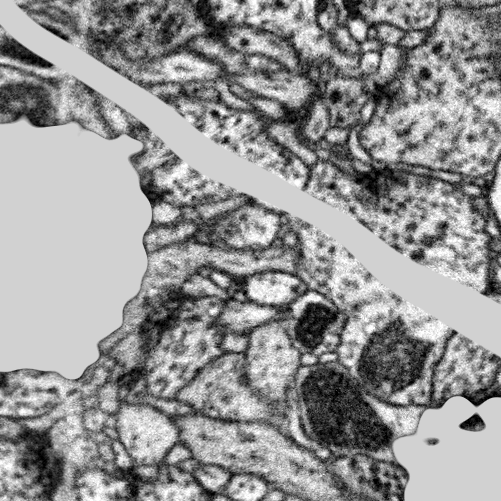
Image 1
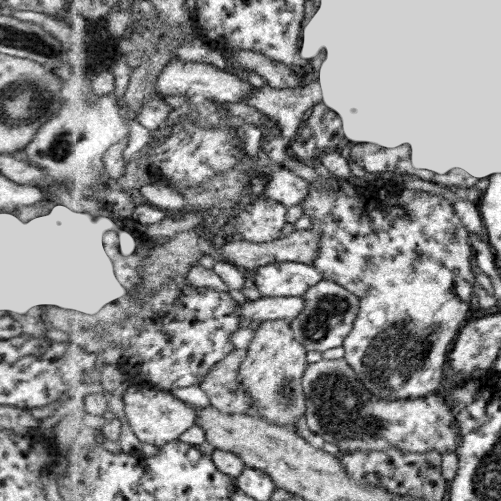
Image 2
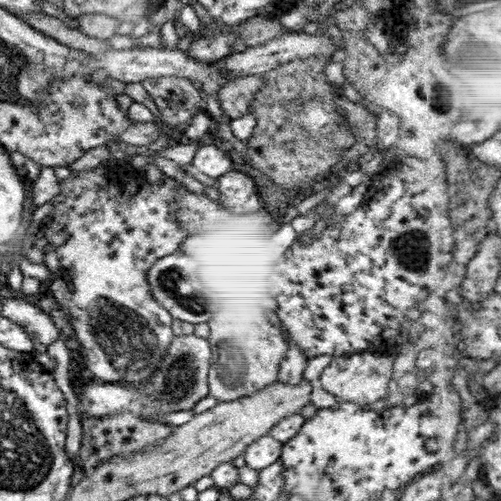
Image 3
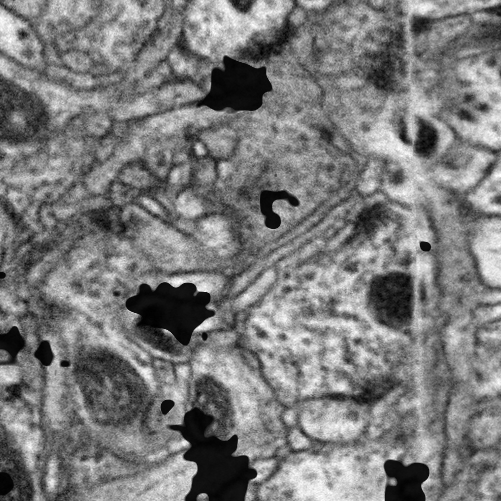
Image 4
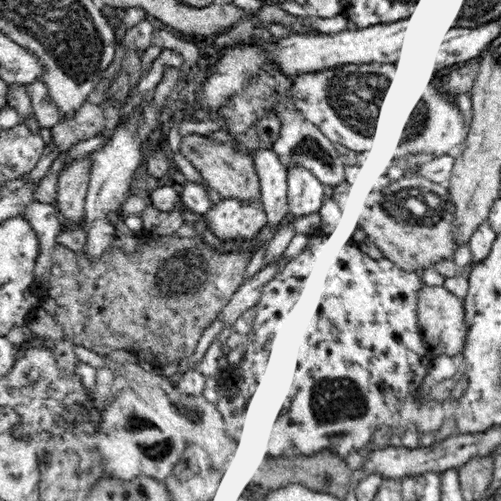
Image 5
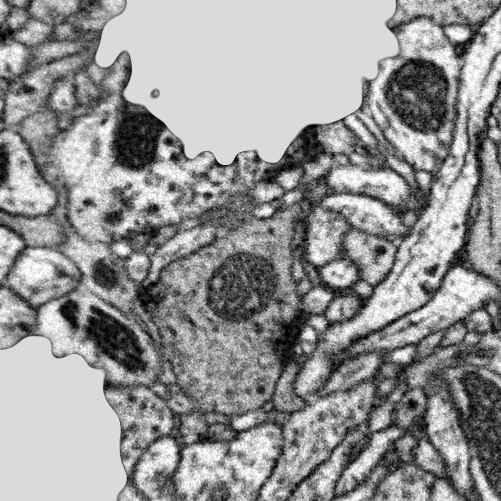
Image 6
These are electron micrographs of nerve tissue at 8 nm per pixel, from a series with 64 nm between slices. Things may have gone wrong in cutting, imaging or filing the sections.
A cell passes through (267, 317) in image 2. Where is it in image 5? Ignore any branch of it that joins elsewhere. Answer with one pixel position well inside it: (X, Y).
(305, 194)

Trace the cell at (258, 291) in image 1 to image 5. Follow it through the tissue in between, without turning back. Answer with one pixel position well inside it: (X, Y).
(273, 180)

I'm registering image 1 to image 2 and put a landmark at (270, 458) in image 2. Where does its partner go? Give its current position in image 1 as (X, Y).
(268, 461)

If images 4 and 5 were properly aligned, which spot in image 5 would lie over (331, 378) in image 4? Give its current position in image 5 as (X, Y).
(401, 328)

